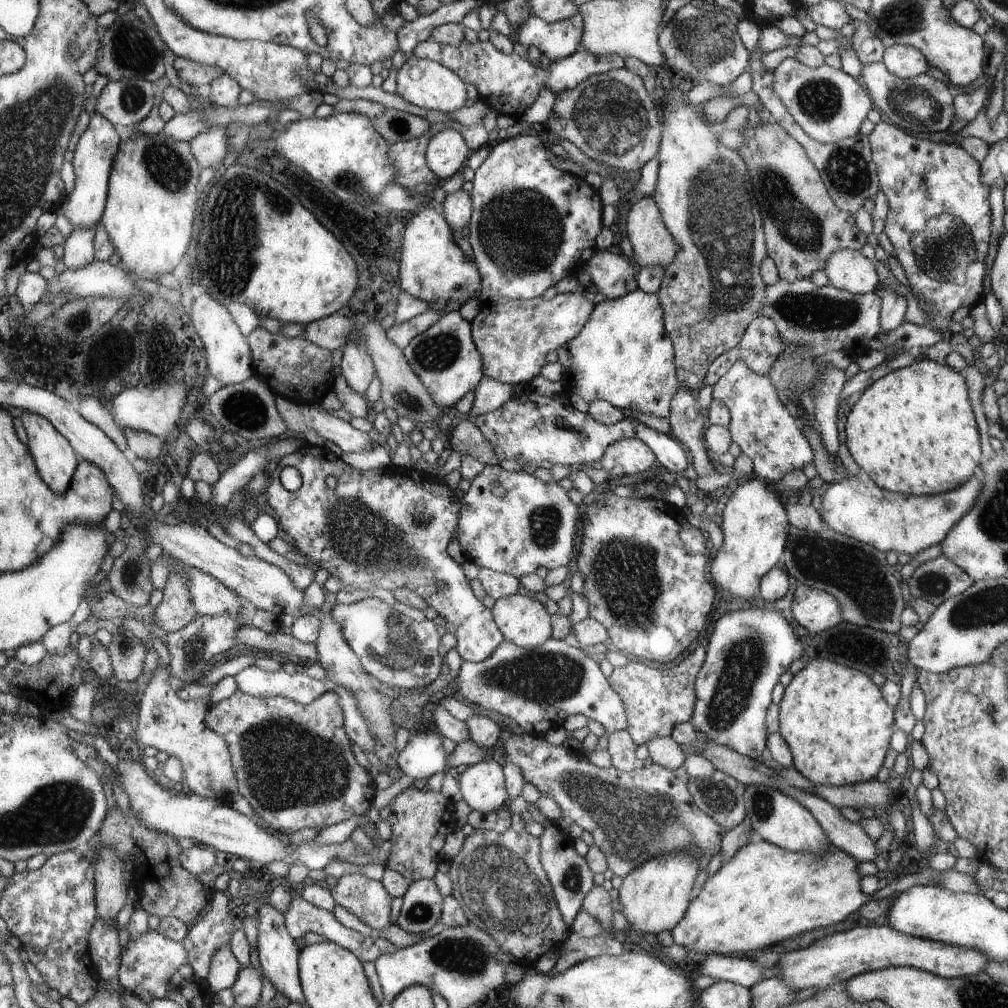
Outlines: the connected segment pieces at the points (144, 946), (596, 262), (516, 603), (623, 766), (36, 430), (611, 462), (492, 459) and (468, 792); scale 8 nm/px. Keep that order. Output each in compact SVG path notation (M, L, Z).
M150 930L142 938L129 940L121 956L118 978L123 989L130 990L142 1001L149 1003L151 1000L166 997L170 978L176 974L184 962L188 962L188 956L186 956L186 948L182 946L182 942L174 942L162 936L158 931Z
M600 249L600 252L595 252L595 255L582 269L590 274L591 290L598 293L600 299L617 299L637 288L636 276L640 272L640 267L622 254L619 255L607 249Z
M516 593L494 601L491 610L507 642L522 648L538 647L552 634L550 614L542 604Z
M627 729L610 732L607 739L609 742L607 750L614 768L626 772L642 765L642 761L636 757L637 746Z
M30 412L19 413L19 417L28 436L28 448L32 451L32 456L35 456L39 467L39 475L47 483L48 488L64 494L68 488L71 488L72 476L75 476L79 464L71 442L47 417Z
M624 438L608 447L598 466L610 476L632 476L646 472L656 461L655 453L644 441Z
M468 418L460 420L455 426L447 446L447 451L456 450L462 456L472 456L485 465L498 465L500 462L494 446Z
M498 756L470 765L458 782L464 802L482 814L498 811L510 801L506 773Z

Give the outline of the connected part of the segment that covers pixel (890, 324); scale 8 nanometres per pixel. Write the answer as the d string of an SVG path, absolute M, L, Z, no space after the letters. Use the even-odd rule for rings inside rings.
M891 287L876 288L875 291L882 299L880 310L881 332L894 332L906 316L908 300L906 297L891 290Z

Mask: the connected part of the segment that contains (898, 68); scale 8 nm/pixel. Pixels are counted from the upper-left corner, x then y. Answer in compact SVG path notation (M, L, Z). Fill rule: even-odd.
M904 45L883 48L881 61L890 74L895 74L904 80L927 74L931 66L920 49Z

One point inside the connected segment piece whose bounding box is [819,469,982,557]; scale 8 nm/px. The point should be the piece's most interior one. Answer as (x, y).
(858, 508)

